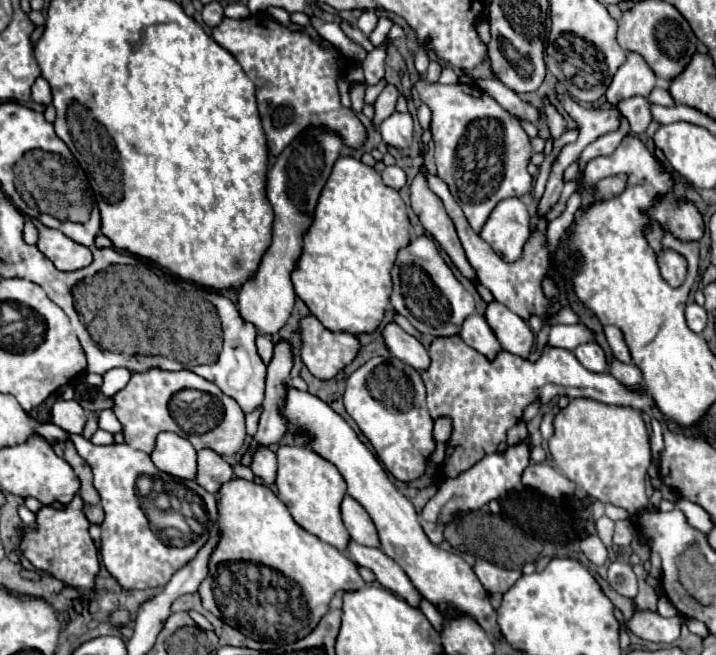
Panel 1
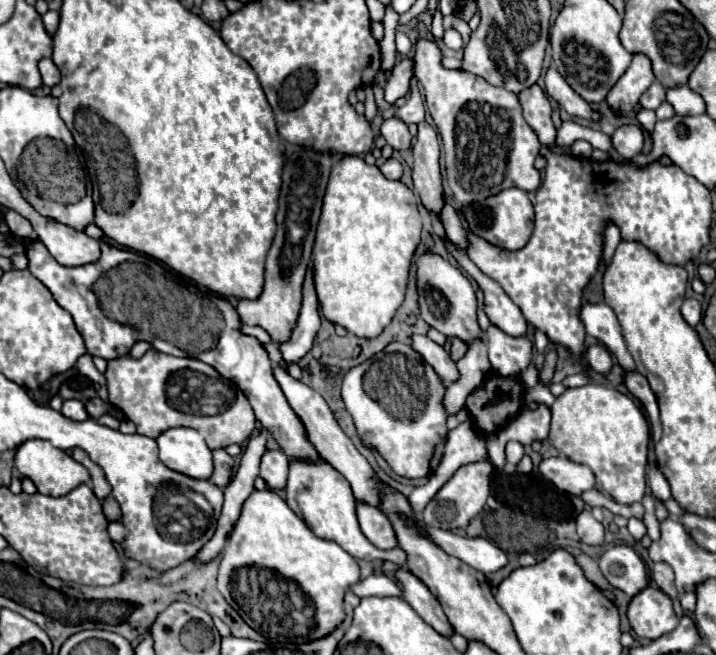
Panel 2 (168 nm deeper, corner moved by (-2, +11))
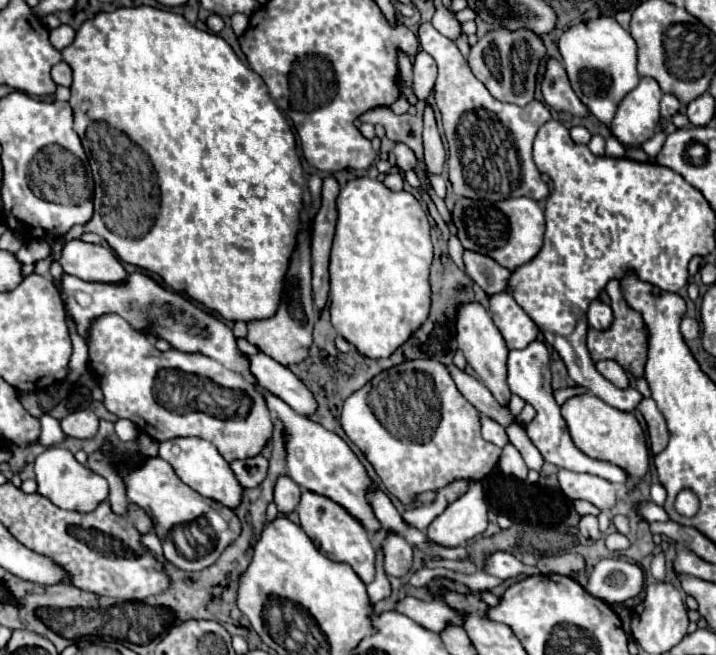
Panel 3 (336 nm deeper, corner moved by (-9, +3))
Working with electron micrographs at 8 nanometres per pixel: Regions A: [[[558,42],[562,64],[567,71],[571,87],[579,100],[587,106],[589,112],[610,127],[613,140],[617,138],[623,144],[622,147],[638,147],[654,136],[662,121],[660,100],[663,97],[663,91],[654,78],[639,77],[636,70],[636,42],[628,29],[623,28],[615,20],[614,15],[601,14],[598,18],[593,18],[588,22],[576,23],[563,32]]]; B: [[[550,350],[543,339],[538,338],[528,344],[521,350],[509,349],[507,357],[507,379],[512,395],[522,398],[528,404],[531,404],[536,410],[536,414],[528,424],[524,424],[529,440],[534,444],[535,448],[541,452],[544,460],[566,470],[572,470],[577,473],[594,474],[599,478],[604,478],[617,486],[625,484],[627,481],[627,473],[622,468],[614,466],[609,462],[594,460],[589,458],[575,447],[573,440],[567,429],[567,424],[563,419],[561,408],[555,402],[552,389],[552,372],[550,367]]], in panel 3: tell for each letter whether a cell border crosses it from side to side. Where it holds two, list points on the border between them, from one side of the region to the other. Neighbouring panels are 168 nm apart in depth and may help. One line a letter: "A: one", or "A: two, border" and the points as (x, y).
A: two, border (640, 77), (637, 85), (618, 103), (610, 121), (610, 126)
B: one

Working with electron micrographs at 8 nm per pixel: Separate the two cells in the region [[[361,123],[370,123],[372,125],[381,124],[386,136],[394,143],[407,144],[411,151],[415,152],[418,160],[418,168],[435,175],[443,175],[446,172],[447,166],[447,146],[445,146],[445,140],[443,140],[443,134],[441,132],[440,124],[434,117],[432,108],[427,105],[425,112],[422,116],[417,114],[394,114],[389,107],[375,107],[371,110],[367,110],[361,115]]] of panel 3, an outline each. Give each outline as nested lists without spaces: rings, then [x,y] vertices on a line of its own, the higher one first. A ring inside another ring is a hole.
[[[429,105],[425,107],[422,117],[424,121],[422,130],[424,170],[435,175],[443,175],[447,166],[447,146],[445,146],[445,140],[443,140],[440,124],[434,117]]]
[[[375,107],[361,115],[361,123],[372,125],[381,124],[386,136],[394,143],[407,144],[411,151],[415,152],[418,160],[418,168],[425,168],[423,157],[422,130],[424,121],[417,114],[394,114],[389,107]]]

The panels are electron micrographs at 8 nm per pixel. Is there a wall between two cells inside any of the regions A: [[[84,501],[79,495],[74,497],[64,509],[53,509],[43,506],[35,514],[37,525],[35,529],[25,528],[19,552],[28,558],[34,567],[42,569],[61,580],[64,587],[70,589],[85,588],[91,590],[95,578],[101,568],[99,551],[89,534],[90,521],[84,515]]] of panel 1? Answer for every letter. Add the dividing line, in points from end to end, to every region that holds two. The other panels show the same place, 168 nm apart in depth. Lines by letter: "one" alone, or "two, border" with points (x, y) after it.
A: one

